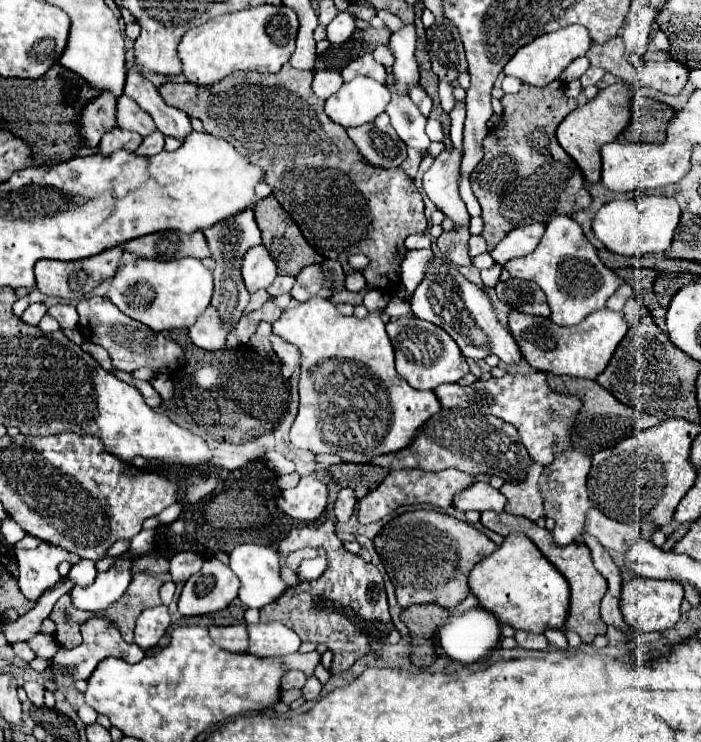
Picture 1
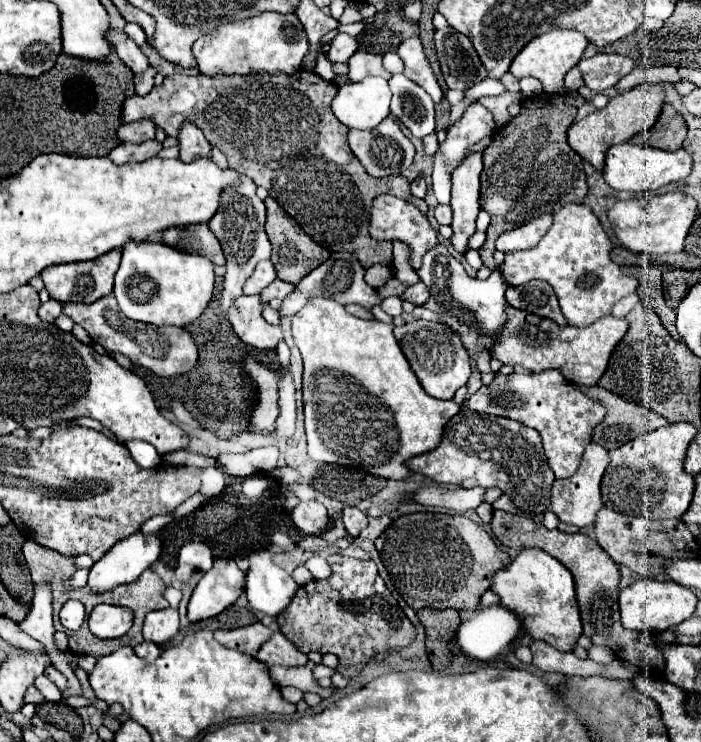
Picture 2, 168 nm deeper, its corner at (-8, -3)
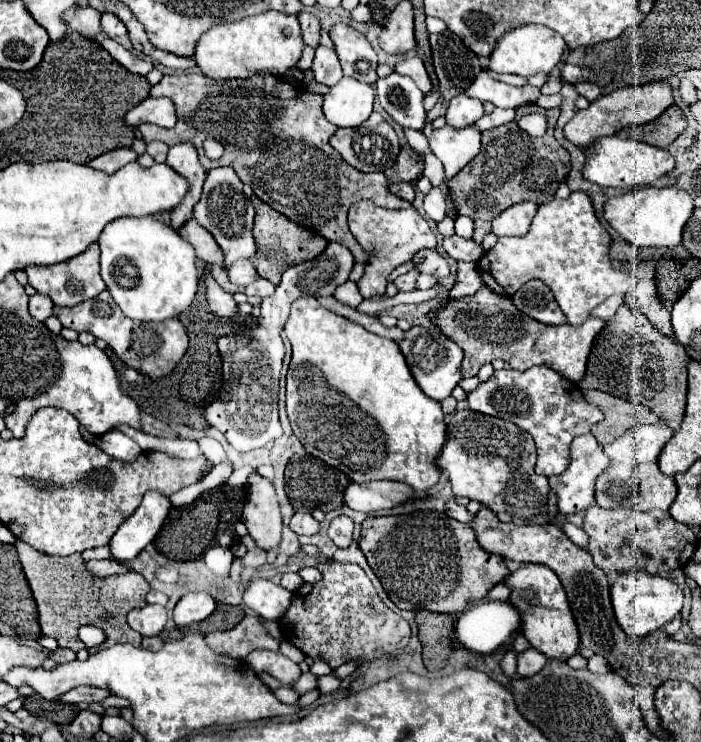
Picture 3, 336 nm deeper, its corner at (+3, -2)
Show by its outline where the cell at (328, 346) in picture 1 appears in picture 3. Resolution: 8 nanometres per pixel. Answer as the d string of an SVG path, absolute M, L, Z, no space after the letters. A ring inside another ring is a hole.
M300 297L292 303L284 331L292 345L292 361L286 375L286 413L304 449L326 465L344 471L350 481L404 481L414 489L414 499L426 499L428 489L438 483L442 473L436 459L446 443L446 423L440 403L420 391L398 343L324 309L316 297Z

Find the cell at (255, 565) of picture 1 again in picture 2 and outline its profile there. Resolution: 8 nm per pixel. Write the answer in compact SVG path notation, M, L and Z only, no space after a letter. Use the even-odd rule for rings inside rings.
M257 550L249 556L245 594L253 610L277 616L287 608L297 588L291 574L273 562L269 550Z

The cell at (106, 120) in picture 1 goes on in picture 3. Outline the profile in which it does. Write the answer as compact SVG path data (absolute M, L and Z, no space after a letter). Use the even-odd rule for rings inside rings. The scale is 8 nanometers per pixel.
M188 73L184 79L164 75L164 79L150 89L150 95L154 97L170 97L176 105L176 115L178 121L172 129L156 127L150 123L144 123L140 127L140 135L144 141L162 141L168 147L176 143L192 143L200 155L200 163L206 171L214 167L232 167L236 175L240 177L242 183L248 183L254 189L254 195L258 195L264 203L272 205L276 211L292 219L294 223L306 227L308 231L322 235L328 241L336 241L344 247L348 247L358 263L368 261L368 253L358 245L358 241L352 237L348 229L348 209L352 203L358 199L372 199L378 207L388 207L388 209L402 209L410 207L408 201L402 201L394 197L388 191L388 183L384 173L360 173L354 167L348 167L340 155L332 149L328 143L330 137L334 135L336 127L324 117L322 113L322 95L308 93L298 85L292 85L284 81L282 77L264 73L264 75L254 75L250 79L232 79L232 81L212 81L202 73ZM212 137L222 141L224 145L224 155L218 161L210 161L204 155L202 143Z

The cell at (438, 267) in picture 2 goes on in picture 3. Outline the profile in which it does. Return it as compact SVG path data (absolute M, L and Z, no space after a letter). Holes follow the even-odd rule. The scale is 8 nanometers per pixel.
M422 249L412 257L412 261L420 273L432 273L438 279L442 279L450 273L446 259L436 249Z

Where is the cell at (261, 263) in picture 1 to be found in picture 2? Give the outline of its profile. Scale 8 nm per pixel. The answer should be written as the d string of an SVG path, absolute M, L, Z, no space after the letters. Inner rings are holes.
M263 260L257 264L253 276L243 286L243 292L245 294L261 294L273 280L277 280L277 272L275 272L271 260Z

